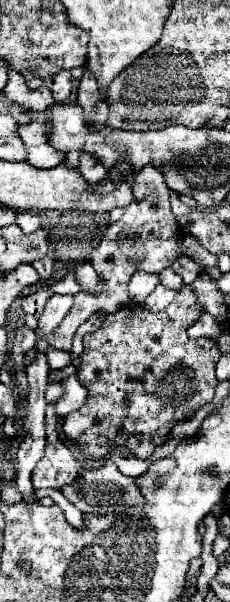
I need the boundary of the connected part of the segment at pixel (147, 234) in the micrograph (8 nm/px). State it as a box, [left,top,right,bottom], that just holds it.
[49,166,181,350]

